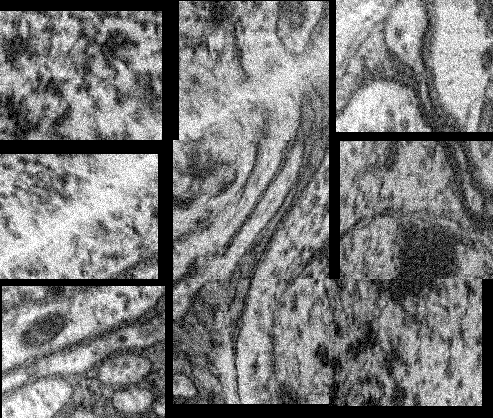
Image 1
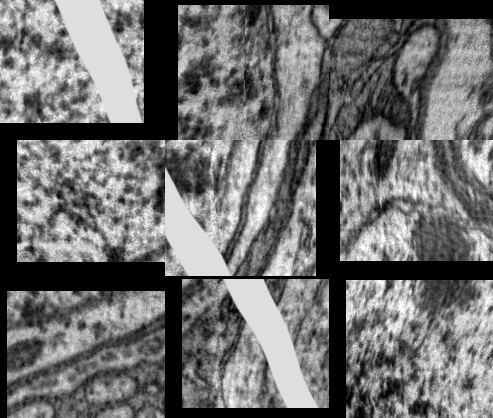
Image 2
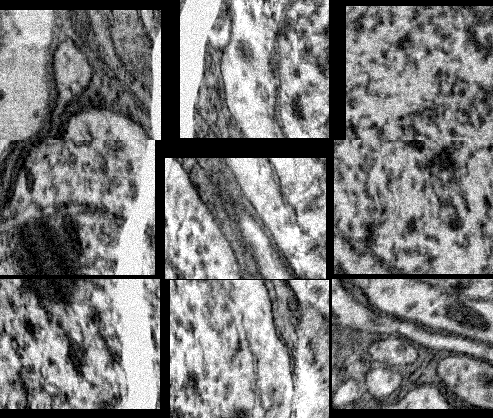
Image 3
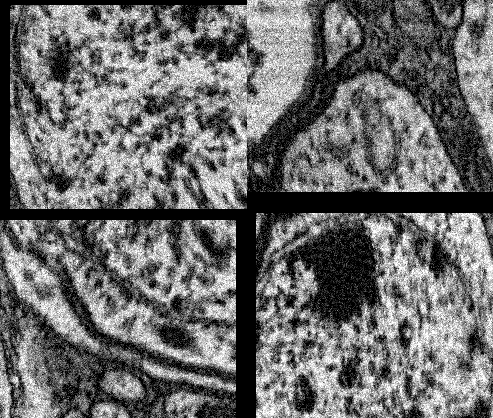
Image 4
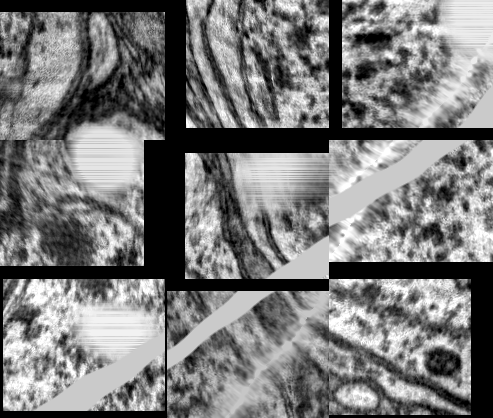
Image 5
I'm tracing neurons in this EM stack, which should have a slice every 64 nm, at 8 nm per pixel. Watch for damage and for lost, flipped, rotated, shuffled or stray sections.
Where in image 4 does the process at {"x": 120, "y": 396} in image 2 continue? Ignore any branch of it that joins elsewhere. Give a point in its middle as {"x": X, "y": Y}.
{"x": 119, "y": 384}

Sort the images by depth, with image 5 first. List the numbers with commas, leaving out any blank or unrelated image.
5, 2, 1, 3, 4

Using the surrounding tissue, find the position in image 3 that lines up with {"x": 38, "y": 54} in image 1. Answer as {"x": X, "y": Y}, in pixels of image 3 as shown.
{"x": 460, "y": 47}

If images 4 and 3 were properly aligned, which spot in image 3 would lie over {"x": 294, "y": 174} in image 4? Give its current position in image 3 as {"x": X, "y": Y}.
{"x": 22, "y": 183}

